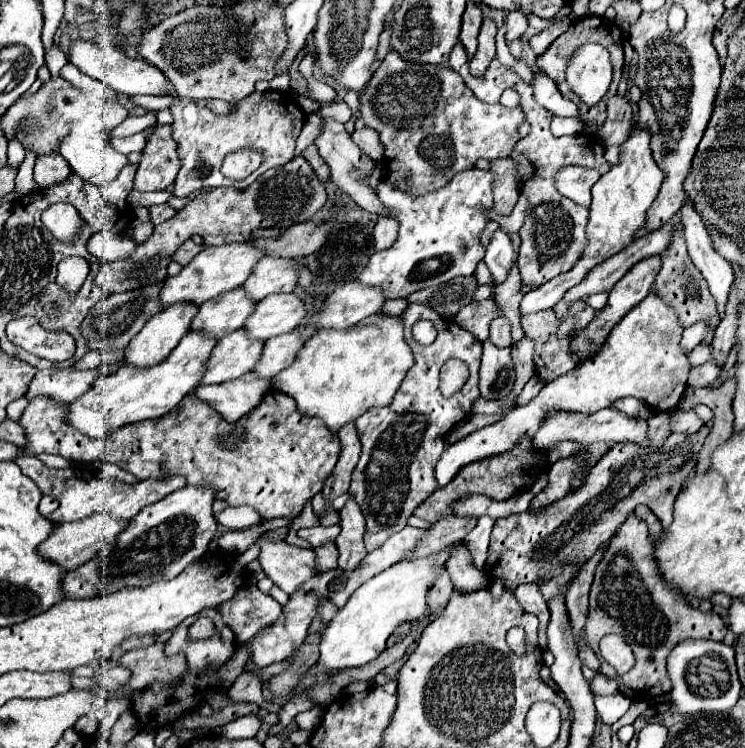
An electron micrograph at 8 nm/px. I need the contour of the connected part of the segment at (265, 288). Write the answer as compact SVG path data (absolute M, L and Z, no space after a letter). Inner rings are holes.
M271 256L261 258L253 268L251 276L245 280L243 290L253 302L259 302L273 292L293 292L293 288L297 286L295 262L303 260L271 258Z

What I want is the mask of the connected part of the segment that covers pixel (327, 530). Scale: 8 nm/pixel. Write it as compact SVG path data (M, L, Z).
M315 526L315 528L301 528L297 532L297 536L301 536L301 540L307 540L313 548L317 548L323 542L335 540L339 536L339 526Z

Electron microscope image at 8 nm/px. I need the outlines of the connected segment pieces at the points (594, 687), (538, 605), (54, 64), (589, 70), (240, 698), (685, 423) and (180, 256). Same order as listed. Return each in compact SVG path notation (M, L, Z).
M595 674L593 680L591 680L591 692L593 694L599 694L599 696L607 696L607 694L617 694L619 690L619 684L615 678L607 678L603 674Z
M521 584L519 588L515 588L515 596L517 596L519 604L521 604L527 612L531 612L531 614L535 614L535 616L539 618L539 646L541 648L546 648L546 630L547 624L549 624L549 608L547 608L545 598L543 598L541 592L539 592L539 586L537 586L537 584Z
M53 42L51 44L51 48L49 50L45 50L47 54L45 54L45 64L49 66L49 70L51 70L51 76L55 78L55 76L59 76L59 70L67 64L67 54Z
M583 44L571 56L565 78L581 102L587 106L599 104L611 84L609 50L601 44Z
M243 672L235 684L227 690L227 696L231 702L249 702L249 704L261 704L261 680L249 672Z
M679 409L675 412L673 411L670 423L671 432L685 434L693 434L693 432L697 432L697 430L703 426L701 419L692 410L688 412L684 412Z
M187 240L177 252L175 252L175 256L173 256L173 260L175 262L179 262L181 266L185 266L187 262L191 262L191 258L197 254L197 252L201 252L203 250L203 246L197 246L193 240Z

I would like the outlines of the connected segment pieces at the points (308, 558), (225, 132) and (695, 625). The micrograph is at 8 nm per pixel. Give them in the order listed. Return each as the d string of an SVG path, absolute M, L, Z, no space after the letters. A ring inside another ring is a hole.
M257 538L257 544L259 544L259 548L261 548L259 562L261 562L265 574L267 574L281 590L285 590L287 594L293 594L305 580L309 580L309 578L315 576L315 552L313 552L313 550L293 548L291 544L285 544L285 540L271 542L271 540Z
M253 92L245 100L237 102L237 108L225 116L219 118L211 110L205 108L205 102L199 100L189 100L189 98L179 98L171 106L171 114L175 122L171 124L173 128L173 138L177 142L177 152L183 162L176 179L173 183L174 196L179 198L187 197L199 188L205 186L233 186L233 188L247 188L269 168L277 168L293 160L295 156L295 140L305 124L305 114L303 110L295 104L293 98L285 98L281 92ZM239 148L253 148L263 154L261 166L245 180L227 180L221 174L221 164L223 158L231 152L237 152Z
M635 512L625 518L625 522L607 542L603 558L595 568L589 602L591 608L583 638L593 648L593 652L601 656L599 640L605 634L621 634L635 652L635 668L621 676L621 694L629 696L635 702L669 692L671 680L665 670L665 660L681 640L723 640L727 632L719 614L693 608L679 592L665 584L653 558L653 544L649 542L647 524L639 520Z

